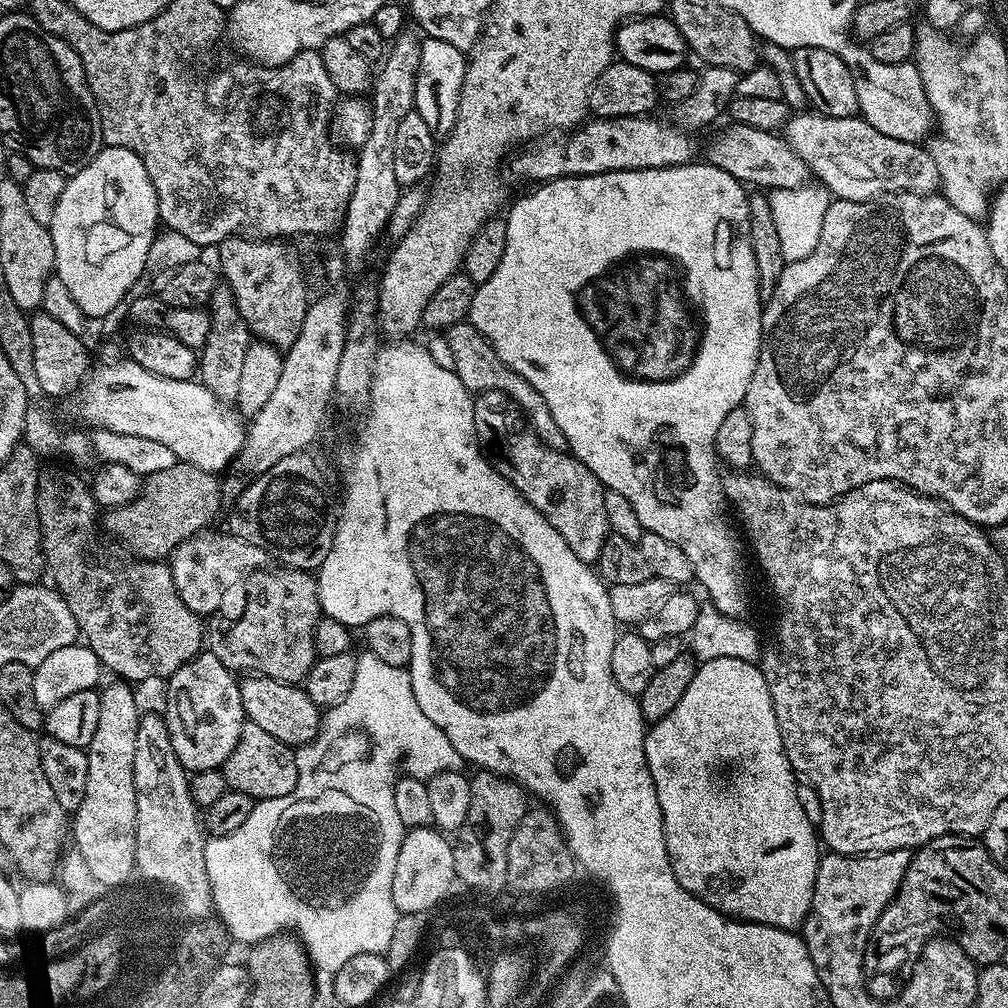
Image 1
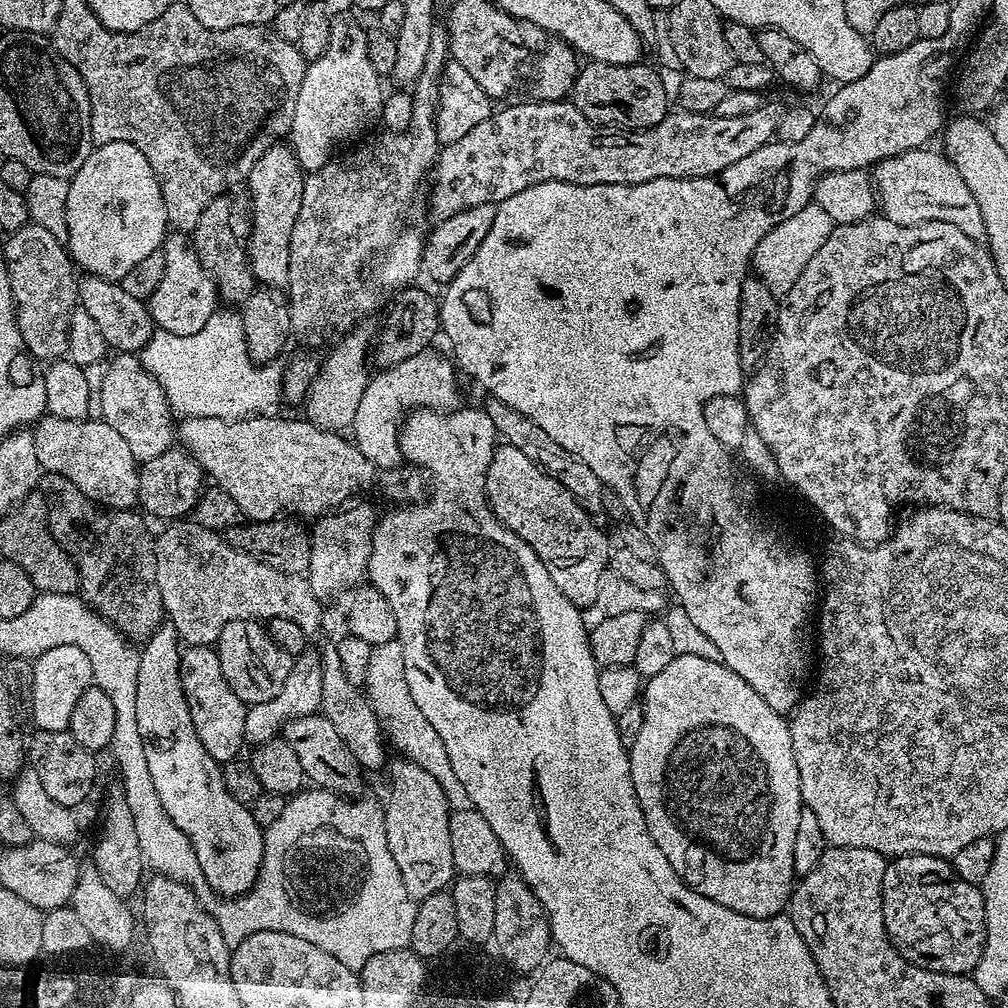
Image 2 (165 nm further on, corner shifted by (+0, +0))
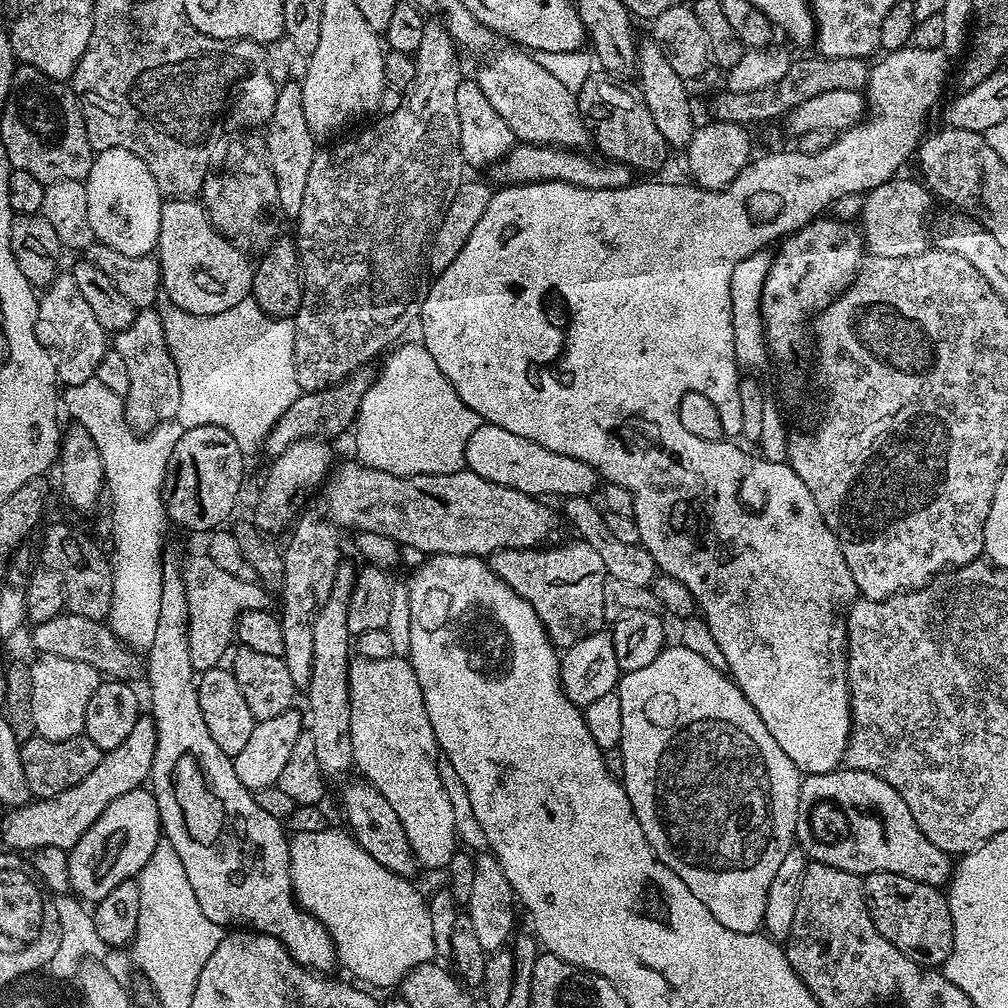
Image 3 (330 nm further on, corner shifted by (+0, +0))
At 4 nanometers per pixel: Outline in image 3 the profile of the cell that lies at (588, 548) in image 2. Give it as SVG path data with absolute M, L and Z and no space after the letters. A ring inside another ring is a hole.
M573 539L573 544L564 544L561 548L537 546L535 548L502 548L495 553L491 561L492 570L504 584L509 584L536 612L536 617L544 623L544 631L557 649L567 650L582 638L601 631L605 627L604 582L606 573L598 550L594 550L585 540Z

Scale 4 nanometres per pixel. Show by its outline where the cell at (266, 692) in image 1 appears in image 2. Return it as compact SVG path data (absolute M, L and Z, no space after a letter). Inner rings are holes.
M323 714L289 720L282 729L282 738L294 750L305 777L315 787L335 792L336 795L345 798L356 798L361 795L360 775L362 775L362 769L353 760L346 743L342 742L341 735L334 730Z

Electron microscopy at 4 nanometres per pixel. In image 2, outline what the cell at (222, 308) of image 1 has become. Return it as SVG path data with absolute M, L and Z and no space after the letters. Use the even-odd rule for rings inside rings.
M228 198L215 200L206 206L202 212L202 218L198 218L195 228L190 233L192 248L198 254L198 262L202 262L202 270L210 274L210 278L216 287L216 295L228 306L242 306L246 298L257 291L258 285L252 267L248 261L245 245L236 237L232 229L232 204Z

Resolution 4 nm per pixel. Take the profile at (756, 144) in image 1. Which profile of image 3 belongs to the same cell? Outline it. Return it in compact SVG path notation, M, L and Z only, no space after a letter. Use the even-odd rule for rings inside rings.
M893 178L882 186L873 188L864 196L864 208L860 211L862 235L867 251L882 258L906 258L929 251L928 207L934 203L927 187L919 179Z

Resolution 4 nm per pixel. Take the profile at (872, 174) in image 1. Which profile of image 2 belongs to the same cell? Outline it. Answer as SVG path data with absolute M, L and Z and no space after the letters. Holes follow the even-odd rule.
M927 147L915 148L875 165L874 187L879 211L890 222L898 222L902 226L950 222L971 240L983 241L986 226L982 210L978 210L978 202L974 202L974 194L970 194L970 186L962 182L962 174L958 174L943 151L928 151Z

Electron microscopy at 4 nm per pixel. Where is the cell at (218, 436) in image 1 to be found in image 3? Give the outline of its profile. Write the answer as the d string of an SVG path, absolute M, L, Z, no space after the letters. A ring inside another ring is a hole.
M355 462L356 464L344 464L333 467L330 475L327 477L324 488L324 512L323 515L336 525L337 529L352 528L356 532L373 532L374 534L382 534L386 538L396 541L397 544L405 549L413 548L416 552L424 552L423 554L431 554L434 556L445 556L446 554L454 554L455 556L479 556L481 558L491 557L502 548L535 548L543 545L552 536L552 531L556 528L556 516L543 503L543 499L529 496L527 492L520 491L519 488L507 488L501 484L490 482L486 478L482 478L478 474L469 472L455 472L454 474L438 474L437 476L395 476L389 472L379 472L377 468L368 467L367 463Z

